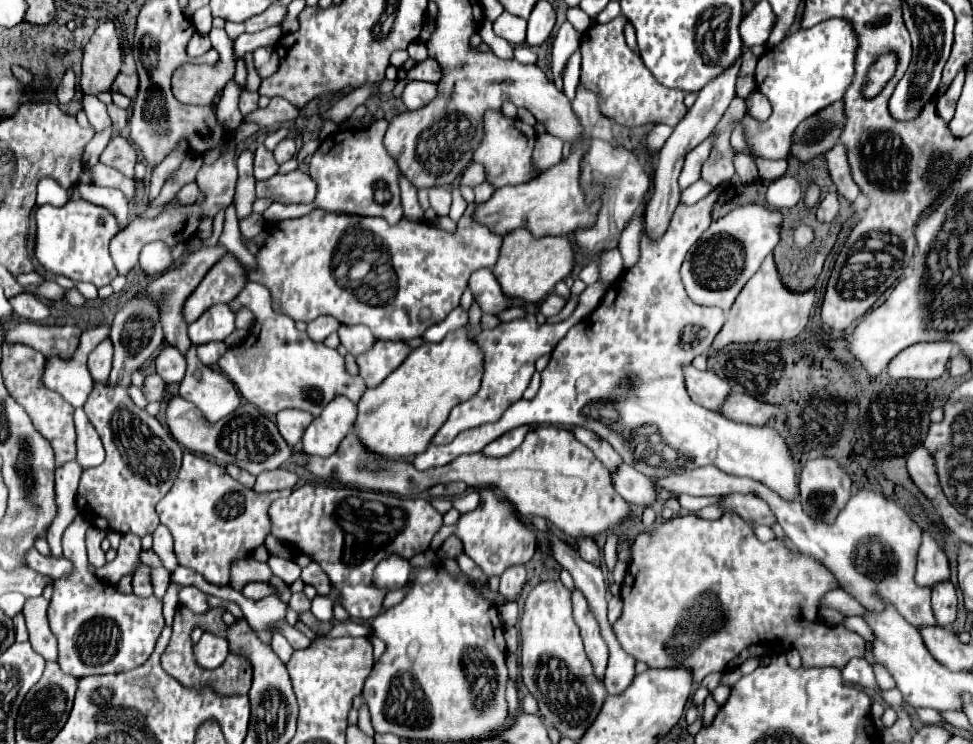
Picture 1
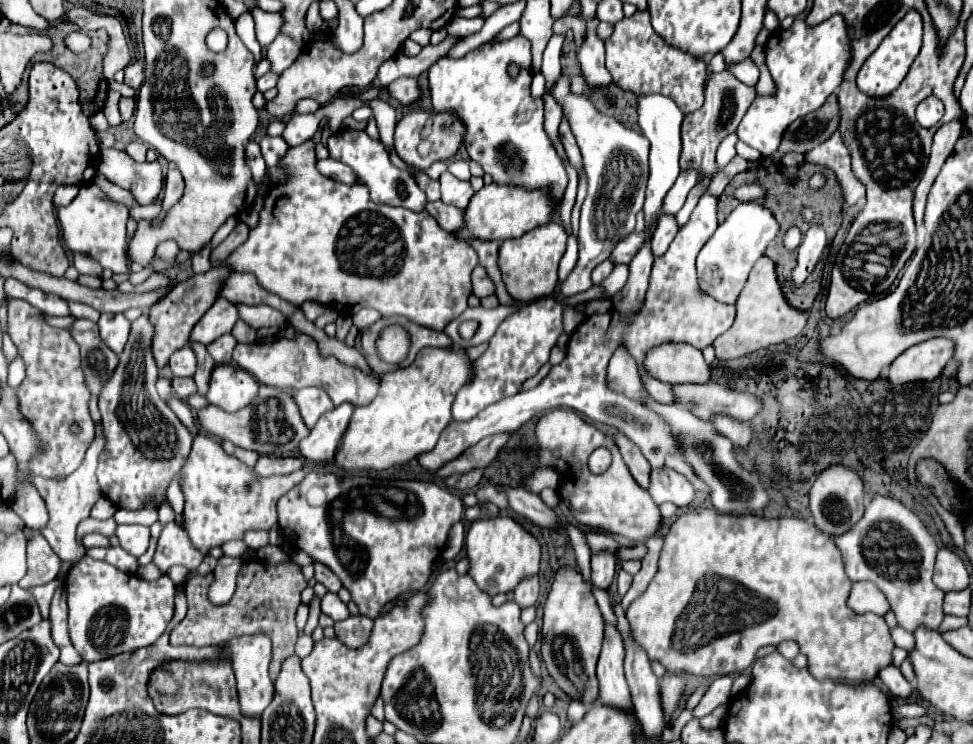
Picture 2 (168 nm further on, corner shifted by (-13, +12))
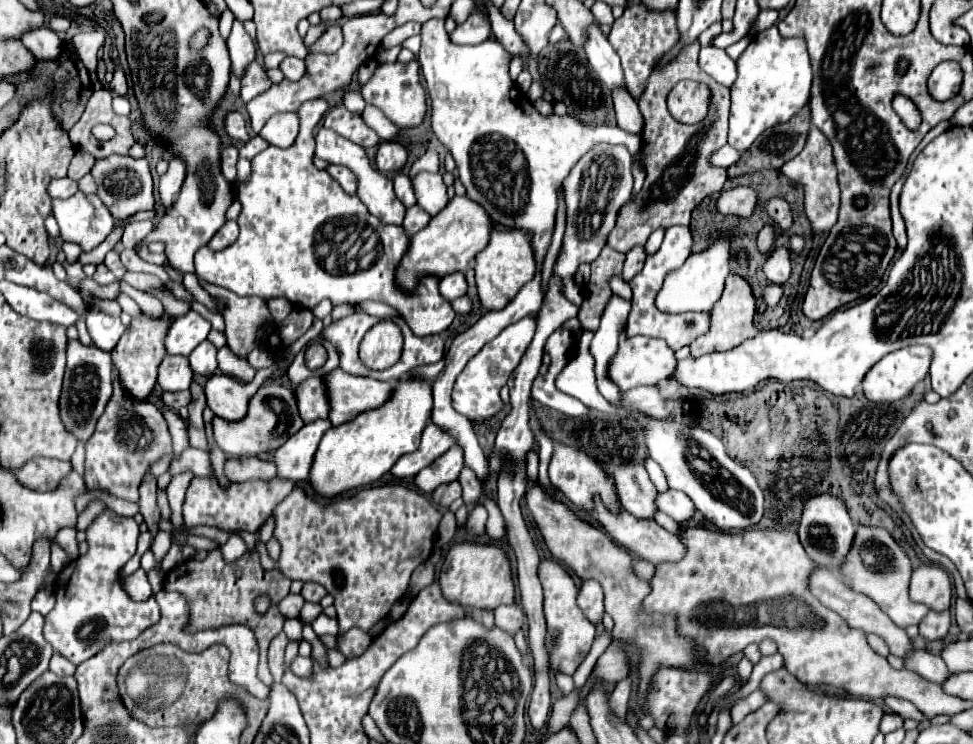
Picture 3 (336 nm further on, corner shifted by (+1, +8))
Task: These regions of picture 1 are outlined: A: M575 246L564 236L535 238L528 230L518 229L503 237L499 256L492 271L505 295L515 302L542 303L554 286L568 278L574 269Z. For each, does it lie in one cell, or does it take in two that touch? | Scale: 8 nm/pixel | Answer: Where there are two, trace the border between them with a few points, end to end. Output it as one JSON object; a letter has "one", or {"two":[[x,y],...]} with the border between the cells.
{"A":"one"}

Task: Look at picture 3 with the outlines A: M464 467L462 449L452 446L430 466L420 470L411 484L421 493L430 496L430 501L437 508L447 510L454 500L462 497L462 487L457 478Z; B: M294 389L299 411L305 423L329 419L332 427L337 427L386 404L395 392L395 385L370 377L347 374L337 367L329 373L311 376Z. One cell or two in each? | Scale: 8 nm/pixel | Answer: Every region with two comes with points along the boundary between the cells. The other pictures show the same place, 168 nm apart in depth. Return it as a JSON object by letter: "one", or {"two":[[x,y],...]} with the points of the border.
{"A":{"two":[[456,481],[441,483],[429,495]]},"B":{"two":[[324,374],[323,378],[330,404],[329,418]]}}

